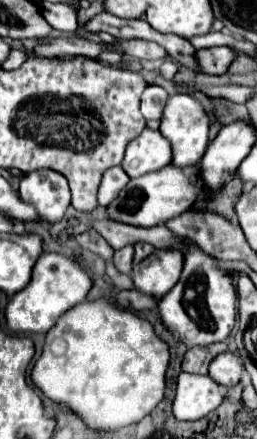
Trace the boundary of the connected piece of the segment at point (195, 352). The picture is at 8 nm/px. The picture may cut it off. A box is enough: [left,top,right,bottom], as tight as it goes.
[182,343,228,375]

